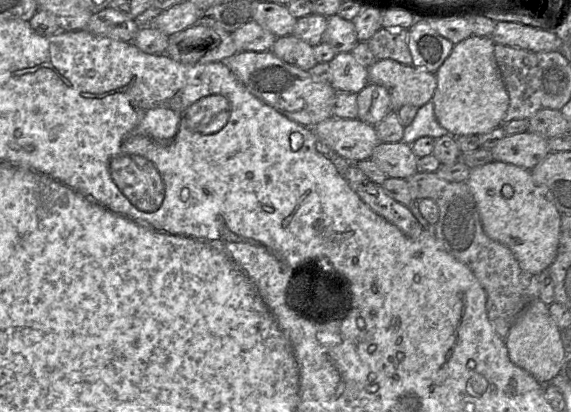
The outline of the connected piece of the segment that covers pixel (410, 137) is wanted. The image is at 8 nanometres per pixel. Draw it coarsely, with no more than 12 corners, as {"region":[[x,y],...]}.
{"region":[[433,102],[418,108],[404,128],[402,142],[412,145],[421,137],[437,140],[448,131],[435,117]]}

